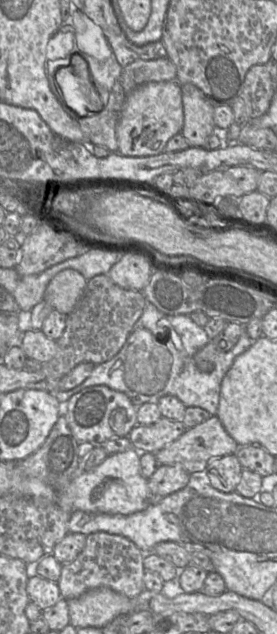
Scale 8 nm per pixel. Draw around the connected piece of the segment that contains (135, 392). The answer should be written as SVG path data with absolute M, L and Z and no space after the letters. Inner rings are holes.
M147 302L121 350L112 359L95 366L82 384L69 391L57 391L55 396L63 404L85 388L105 385L126 394L136 407L144 403L158 403L161 397L171 395L181 400L186 408L200 407L210 415L216 415L225 374L235 358L251 347L254 340L244 329L236 345L217 356L214 369L202 372L195 364L194 355L209 341L204 328L197 325L189 315L167 315Z

